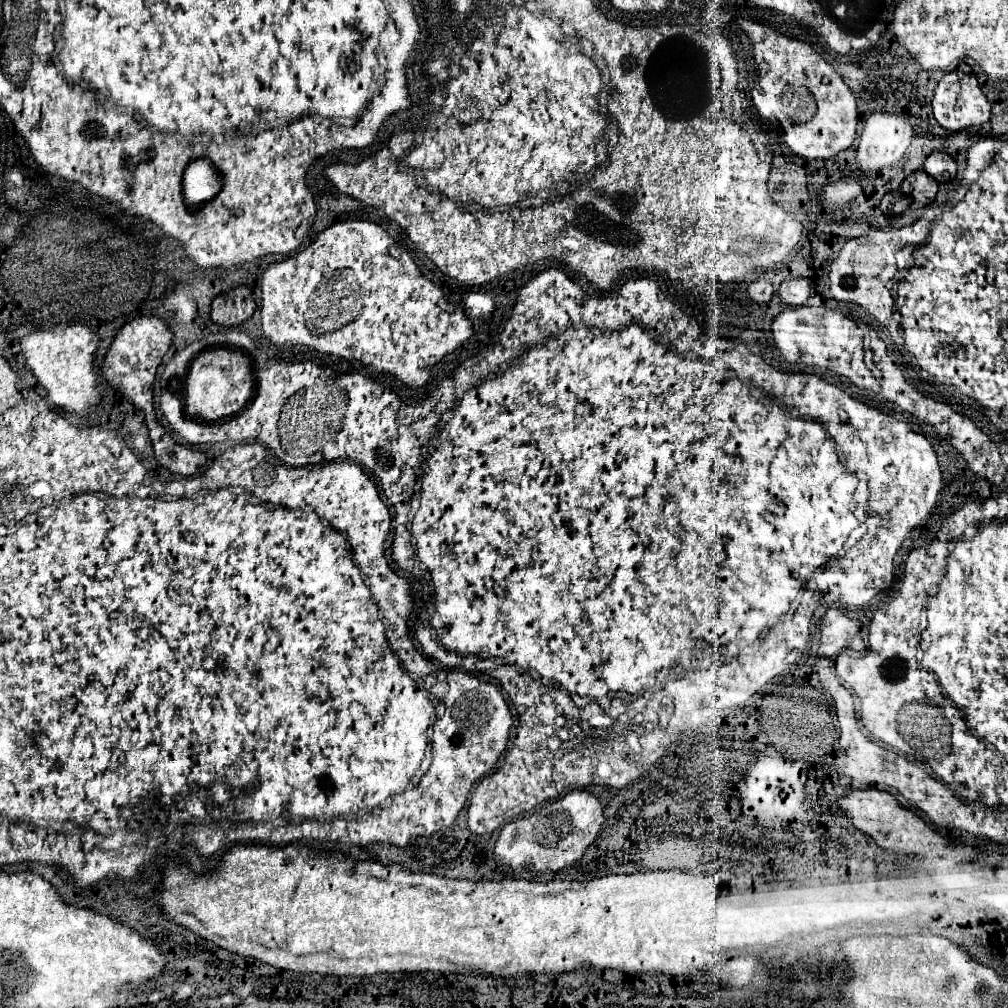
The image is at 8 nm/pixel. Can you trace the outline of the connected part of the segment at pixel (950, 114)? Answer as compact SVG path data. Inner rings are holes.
M966 64L958 66L954 72L946 74L938 82L936 92L934 92L934 100L932 100L932 110L934 110L938 124L946 130L952 130L952 132L966 130L970 126L982 126L984 122L990 120L990 102L980 88L978 76ZM958 74L962 74L962 76L958 76Z

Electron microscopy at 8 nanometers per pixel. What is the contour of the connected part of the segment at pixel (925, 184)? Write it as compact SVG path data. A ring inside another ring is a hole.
M918 170L902 182L902 192L912 198L912 208L920 208L934 200L938 192L938 184L924 170Z

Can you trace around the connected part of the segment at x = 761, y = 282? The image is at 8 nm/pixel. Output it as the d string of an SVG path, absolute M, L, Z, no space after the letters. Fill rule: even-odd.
M759 278L752 282L747 292L749 297L758 304L769 302L775 294L772 283L765 278Z

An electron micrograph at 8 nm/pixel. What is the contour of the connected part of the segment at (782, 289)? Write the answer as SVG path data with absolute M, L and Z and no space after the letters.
M792 279L780 284L778 296L790 304L790 306L800 306L811 296L809 279Z

